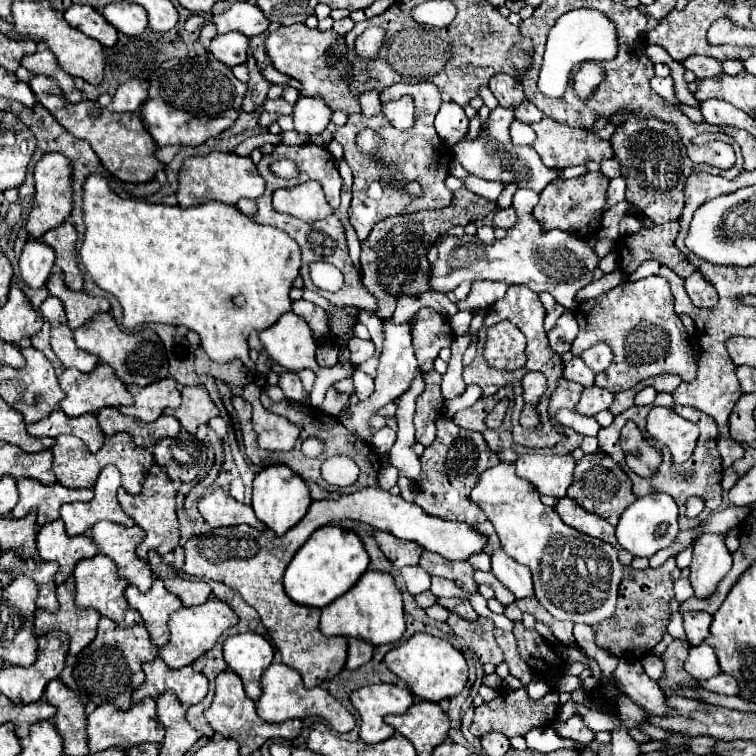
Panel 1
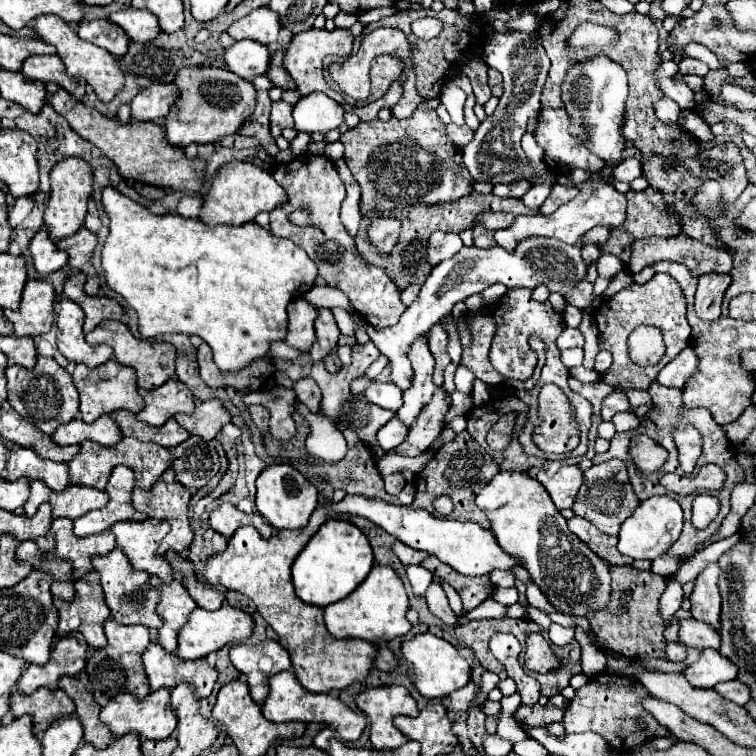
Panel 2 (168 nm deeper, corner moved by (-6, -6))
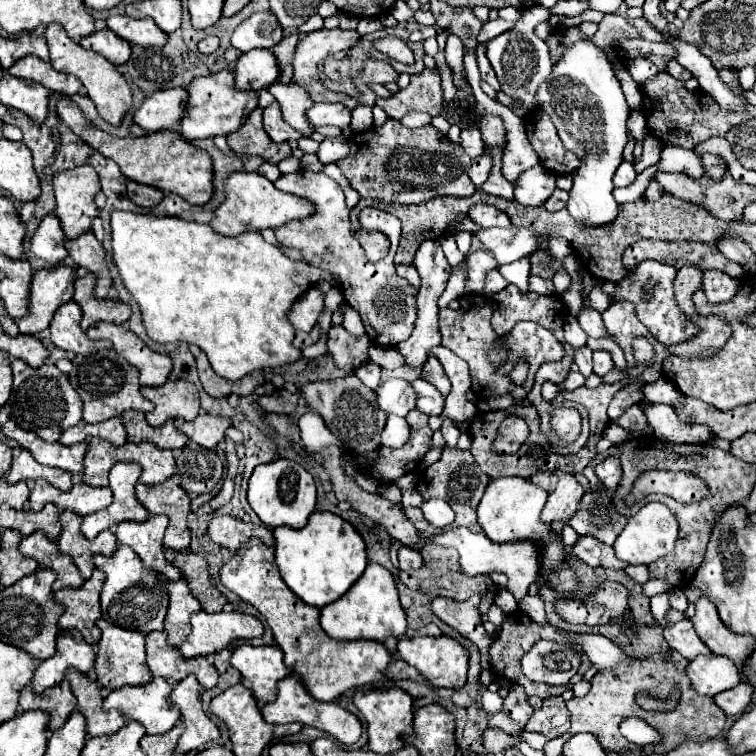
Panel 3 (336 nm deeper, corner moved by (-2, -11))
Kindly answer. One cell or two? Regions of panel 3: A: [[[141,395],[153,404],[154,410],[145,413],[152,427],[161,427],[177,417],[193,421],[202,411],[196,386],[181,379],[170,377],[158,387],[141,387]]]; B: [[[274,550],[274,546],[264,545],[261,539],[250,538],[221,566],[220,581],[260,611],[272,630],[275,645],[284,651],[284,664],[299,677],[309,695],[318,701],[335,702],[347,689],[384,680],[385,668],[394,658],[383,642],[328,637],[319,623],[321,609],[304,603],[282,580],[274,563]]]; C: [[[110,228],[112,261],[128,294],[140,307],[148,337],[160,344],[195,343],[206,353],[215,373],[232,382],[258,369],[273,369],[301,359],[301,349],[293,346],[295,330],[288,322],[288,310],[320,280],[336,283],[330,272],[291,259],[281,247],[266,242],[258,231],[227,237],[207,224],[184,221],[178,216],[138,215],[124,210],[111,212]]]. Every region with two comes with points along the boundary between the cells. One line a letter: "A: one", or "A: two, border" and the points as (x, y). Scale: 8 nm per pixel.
A: one
B: one
C: one

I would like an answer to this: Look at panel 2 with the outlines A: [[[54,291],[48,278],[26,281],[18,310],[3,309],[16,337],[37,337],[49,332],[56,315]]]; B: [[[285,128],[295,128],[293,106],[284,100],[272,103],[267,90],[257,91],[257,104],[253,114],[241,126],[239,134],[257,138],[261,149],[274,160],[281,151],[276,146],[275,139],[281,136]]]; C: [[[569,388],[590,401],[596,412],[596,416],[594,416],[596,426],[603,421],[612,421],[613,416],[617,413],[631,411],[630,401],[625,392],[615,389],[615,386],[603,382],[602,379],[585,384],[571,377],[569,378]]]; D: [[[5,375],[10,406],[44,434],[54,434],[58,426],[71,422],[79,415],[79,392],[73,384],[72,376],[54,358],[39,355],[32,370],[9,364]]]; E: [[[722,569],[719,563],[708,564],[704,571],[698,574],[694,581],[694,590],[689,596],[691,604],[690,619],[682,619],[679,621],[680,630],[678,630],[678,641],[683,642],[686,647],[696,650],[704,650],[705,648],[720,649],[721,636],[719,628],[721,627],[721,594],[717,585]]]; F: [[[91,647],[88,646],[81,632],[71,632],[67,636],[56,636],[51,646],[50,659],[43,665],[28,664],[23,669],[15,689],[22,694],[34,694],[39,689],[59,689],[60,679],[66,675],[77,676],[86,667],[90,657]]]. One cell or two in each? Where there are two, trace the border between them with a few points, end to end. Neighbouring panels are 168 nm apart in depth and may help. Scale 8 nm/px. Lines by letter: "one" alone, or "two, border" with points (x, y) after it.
A: one
B: two, border (272, 103), (269, 114), (269, 126), (270, 133), (275, 138)
C: two, border (615, 389), (601, 402), (600, 417), (602, 421)
D: one
E: two, border (692, 617), (704, 621), (718, 631)
F: one

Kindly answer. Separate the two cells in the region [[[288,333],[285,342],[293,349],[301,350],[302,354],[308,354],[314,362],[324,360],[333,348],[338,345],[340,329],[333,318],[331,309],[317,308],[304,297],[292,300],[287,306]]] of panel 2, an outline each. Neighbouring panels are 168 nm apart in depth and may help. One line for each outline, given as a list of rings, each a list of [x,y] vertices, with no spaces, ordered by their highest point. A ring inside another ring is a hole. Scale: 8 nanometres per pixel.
[[[304,297],[292,300],[287,306],[288,333],[285,342],[293,349],[309,354],[315,341],[315,320],[318,308]]]
[[[319,308],[314,327],[315,341],[308,355],[314,362],[318,362],[324,360],[337,347],[341,332],[331,309],[327,308]]]

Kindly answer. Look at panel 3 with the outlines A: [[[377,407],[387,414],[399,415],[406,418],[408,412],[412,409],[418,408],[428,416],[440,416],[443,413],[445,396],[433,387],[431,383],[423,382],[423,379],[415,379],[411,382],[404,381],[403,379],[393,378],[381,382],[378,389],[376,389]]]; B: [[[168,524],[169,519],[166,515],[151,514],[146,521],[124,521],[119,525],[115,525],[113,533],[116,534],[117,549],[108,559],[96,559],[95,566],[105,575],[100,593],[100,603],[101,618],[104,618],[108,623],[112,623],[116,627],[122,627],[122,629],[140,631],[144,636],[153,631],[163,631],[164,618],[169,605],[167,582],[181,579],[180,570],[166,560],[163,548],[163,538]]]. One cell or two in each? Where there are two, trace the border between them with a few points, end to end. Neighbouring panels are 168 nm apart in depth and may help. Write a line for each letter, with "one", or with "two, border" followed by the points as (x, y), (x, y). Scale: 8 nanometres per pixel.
A: two, border (409, 382), (408, 384), (415, 395), (416, 407)
B: two, border (118, 545), (128, 546), (145, 567), (154, 570), (167, 581)

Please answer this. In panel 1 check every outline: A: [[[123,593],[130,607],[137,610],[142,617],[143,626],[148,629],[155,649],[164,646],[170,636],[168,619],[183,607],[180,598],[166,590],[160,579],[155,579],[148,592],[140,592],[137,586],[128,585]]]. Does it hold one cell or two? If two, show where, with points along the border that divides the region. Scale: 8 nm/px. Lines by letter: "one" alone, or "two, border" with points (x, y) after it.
A: one

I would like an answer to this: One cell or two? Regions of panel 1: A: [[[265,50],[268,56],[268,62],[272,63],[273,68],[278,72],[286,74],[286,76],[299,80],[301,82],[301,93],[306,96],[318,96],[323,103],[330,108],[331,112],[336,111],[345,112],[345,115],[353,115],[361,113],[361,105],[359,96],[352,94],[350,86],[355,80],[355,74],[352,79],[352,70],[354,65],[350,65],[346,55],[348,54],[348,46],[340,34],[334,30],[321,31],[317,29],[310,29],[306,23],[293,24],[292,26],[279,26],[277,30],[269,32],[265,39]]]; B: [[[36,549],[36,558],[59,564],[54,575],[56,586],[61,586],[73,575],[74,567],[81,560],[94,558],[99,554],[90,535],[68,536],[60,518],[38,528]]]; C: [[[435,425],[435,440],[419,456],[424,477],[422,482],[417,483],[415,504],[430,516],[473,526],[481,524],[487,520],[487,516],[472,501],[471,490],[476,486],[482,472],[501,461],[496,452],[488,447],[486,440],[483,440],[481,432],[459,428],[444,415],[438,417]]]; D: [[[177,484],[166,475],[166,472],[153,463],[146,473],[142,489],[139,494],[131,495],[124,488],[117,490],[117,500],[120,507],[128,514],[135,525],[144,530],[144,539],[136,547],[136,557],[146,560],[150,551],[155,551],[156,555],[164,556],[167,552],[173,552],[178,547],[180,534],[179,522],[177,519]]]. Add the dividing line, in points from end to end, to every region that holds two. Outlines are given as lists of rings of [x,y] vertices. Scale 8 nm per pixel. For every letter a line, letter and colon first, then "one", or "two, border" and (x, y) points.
A: one
B: one
C: one
D: one

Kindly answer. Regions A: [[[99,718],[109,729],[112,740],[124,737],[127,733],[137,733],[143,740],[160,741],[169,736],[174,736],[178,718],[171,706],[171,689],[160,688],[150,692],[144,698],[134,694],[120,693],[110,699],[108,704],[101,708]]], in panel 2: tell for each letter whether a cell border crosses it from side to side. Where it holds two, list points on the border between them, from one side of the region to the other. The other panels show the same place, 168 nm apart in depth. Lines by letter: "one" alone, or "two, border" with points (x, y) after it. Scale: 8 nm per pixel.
A: one

